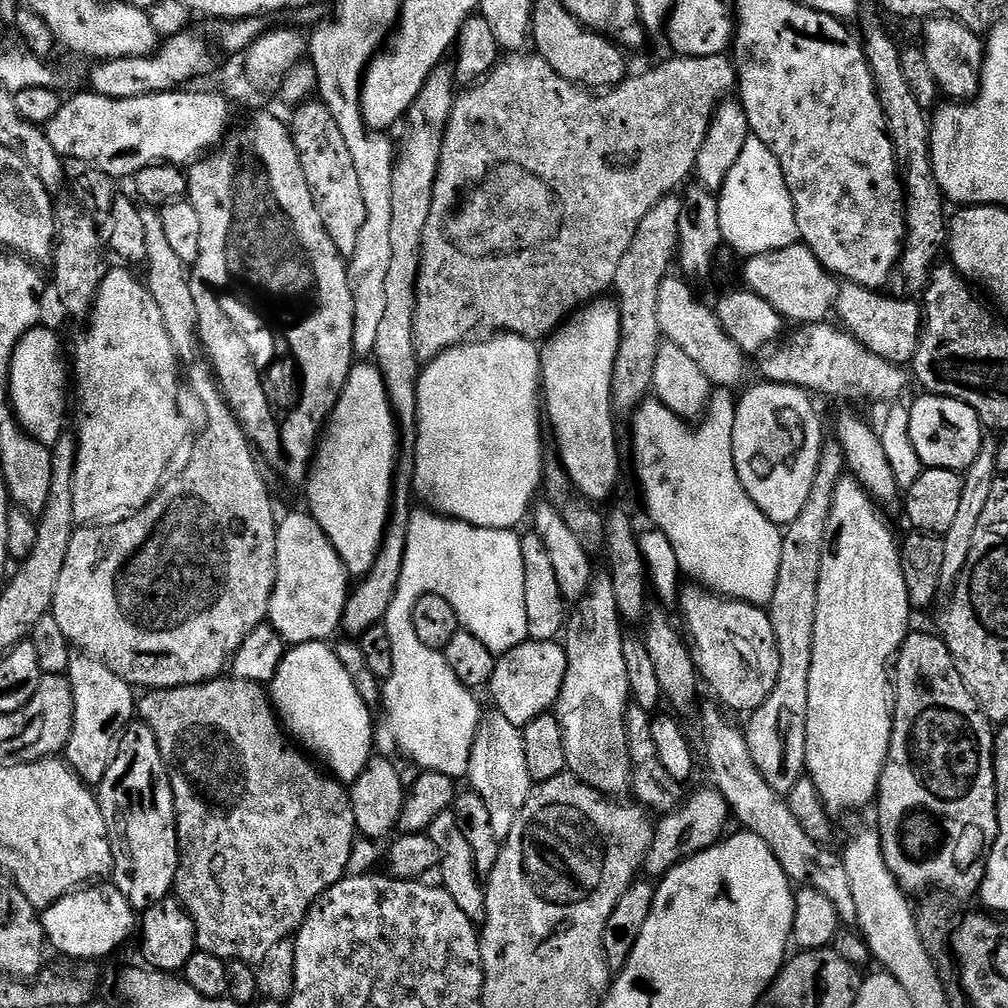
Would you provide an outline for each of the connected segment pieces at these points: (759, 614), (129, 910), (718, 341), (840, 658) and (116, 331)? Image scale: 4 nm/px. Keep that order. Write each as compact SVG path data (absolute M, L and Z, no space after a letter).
M688 586L679 593L678 609L684 615L683 631L687 643L692 650L692 661L696 664L699 679L712 687L712 692L721 700L725 709L733 708L736 712L751 714L774 690L778 682L778 642L774 638L774 626L770 622L767 611L755 604L746 604L742 600L730 600L726 596L718 596L699 586Z
M112 882L85 886L68 896L58 898L42 912L44 938L56 952L72 962L97 962L116 952L138 928L138 912L130 906Z
M675 275L665 276L658 290L658 326L663 339L674 343L686 353L687 357L695 361L702 373L706 374L706 378L716 388L739 389L739 384L748 376L749 357L732 341L730 334L722 330L715 311L709 305L707 308L692 293L692 288L688 285L691 283Z
M841 479L840 485L834 490L834 502L830 510L830 518L826 522L826 538L822 546L822 570L818 574L818 614L814 618L814 662L810 662L810 702L806 710L806 772L814 782L822 802L832 814L864 808L877 799L880 791L880 775L888 757L893 725L896 722L896 690L890 669L909 634L908 619L914 616L914 609L908 601L906 581L900 565L901 545L883 515L887 516L857 480Z
M127 267L116 268L105 271L104 281L96 295L96 302L92 305L90 319L87 321L88 329L84 332L84 337L76 344L76 368L74 364L74 412L76 408L76 465L74 466L74 480L72 489L74 490L74 518L77 525L96 526L117 514L128 514L133 510L139 510L147 506L160 490L161 484L166 479L169 471L168 463L172 460L172 455L184 444L184 439L188 436L188 424L180 417L180 404L176 401L176 387L182 384L182 366L178 359L174 346L171 344L170 335L163 325L162 312L159 309L151 293L143 283L140 284L127 272Z

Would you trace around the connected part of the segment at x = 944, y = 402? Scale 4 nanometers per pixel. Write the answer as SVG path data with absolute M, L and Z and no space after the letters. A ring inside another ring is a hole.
M920 394L911 402L910 409L910 439L924 468L945 468L963 473L978 458L986 439L986 429L969 404L945 396Z

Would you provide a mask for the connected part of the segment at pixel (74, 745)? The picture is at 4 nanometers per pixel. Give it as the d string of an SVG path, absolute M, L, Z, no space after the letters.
M79 650L71 651L68 655L66 679L72 688L74 714L72 733L62 756L85 784L96 786L117 752L121 733L137 715L138 696L133 685L114 674L104 663Z

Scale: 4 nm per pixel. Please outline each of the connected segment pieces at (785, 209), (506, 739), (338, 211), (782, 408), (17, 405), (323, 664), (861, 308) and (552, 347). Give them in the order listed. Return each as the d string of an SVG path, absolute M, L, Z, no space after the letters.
M749 135L746 146L742 146L742 154L738 154L738 162L734 162L734 170L726 174L718 199L718 222L722 222L724 244L743 258L765 256L800 240L794 202L782 166L778 166L778 158L770 154L766 142L758 137Z
M492 710L488 716L485 715L480 721L480 729L474 742L474 750L470 754L470 766L466 777L470 782L471 791L477 792L486 802L486 810L490 810L490 822L494 826L494 834L502 842L510 834L518 814L526 806L529 796L532 795L534 787L530 778L530 770L526 770L526 746L524 745L524 733L514 722L508 721L502 713Z
M319 99L295 105L293 112L296 113L290 119L290 131L300 155L302 174L306 174L306 186L310 186L310 198L314 198L318 214L324 219L330 242L338 246L341 256L351 258L358 246L358 230L366 222L366 202L362 198L354 157L333 115Z
M769 383L763 387L764 392L739 397L734 418L734 466L754 506L770 522L787 526L802 514L802 506L810 498L826 433L812 405L813 397L803 388Z
M45 326L31 328L12 351L8 394L20 427L39 444L57 444L65 435L64 411L70 408L70 368L64 365L64 348Z
M321 641L291 647L268 693L285 731L341 784L351 786L374 755L376 726L372 724L371 707L362 700L335 651L328 646Z
M844 282L836 293L834 316L845 332L849 332L859 344L874 354L892 364L911 365L920 345L920 334L924 330L924 309L917 301L915 304L912 300L895 300L871 288Z
M603 296L597 297L593 301L589 301L587 304L578 308L572 316L568 318L563 324L561 324L551 336L545 339L545 342L540 348L540 373L541 373L541 389L542 400L544 403L544 412L548 421L548 418L552 424L554 430L554 436L556 438L556 444L558 446L559 463L570 474L571 481L578 486L579 492L591 500L592 503L602 504L602 501L608 499L616 490L618 482L620 480L620 456L618 454L618 442L616 440L616 426L614 419L616 414L612 411L612 384L613 384L613 368L614 361L617 358L618 344L621 341L621 312L620 305L611 297Z

